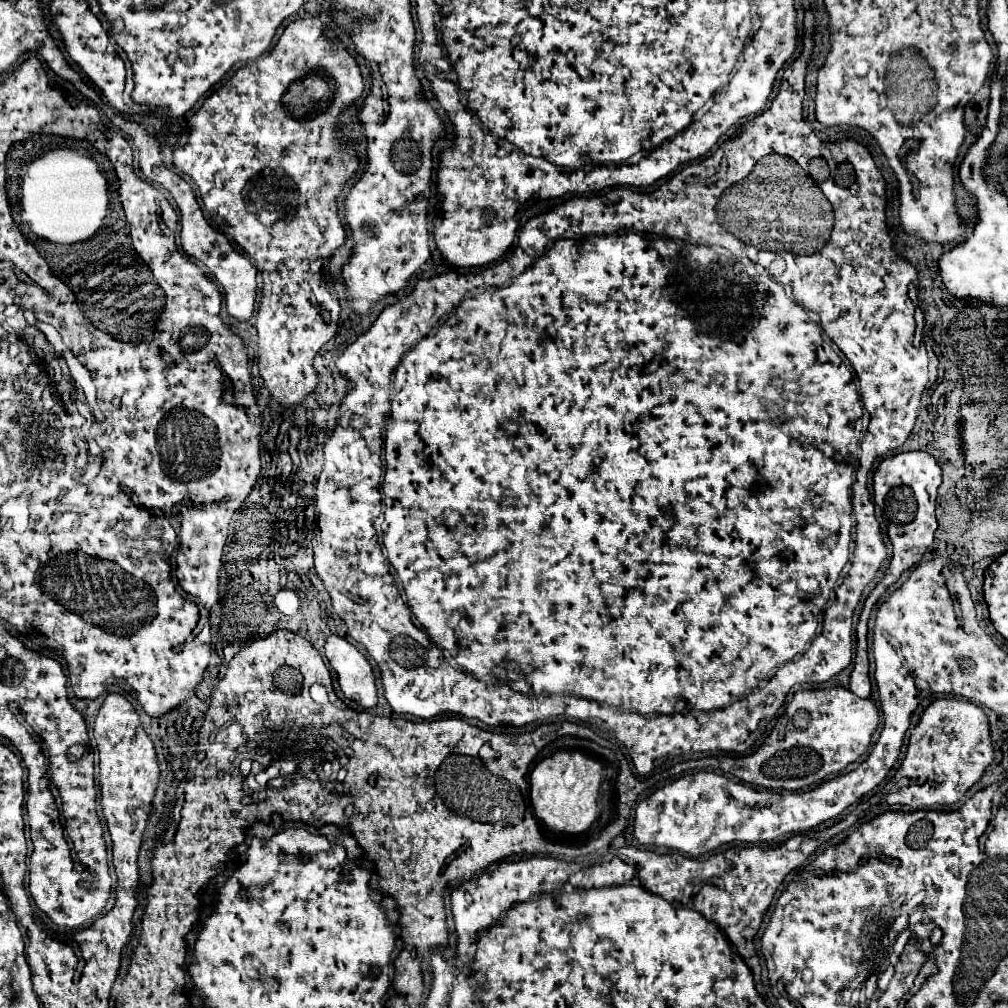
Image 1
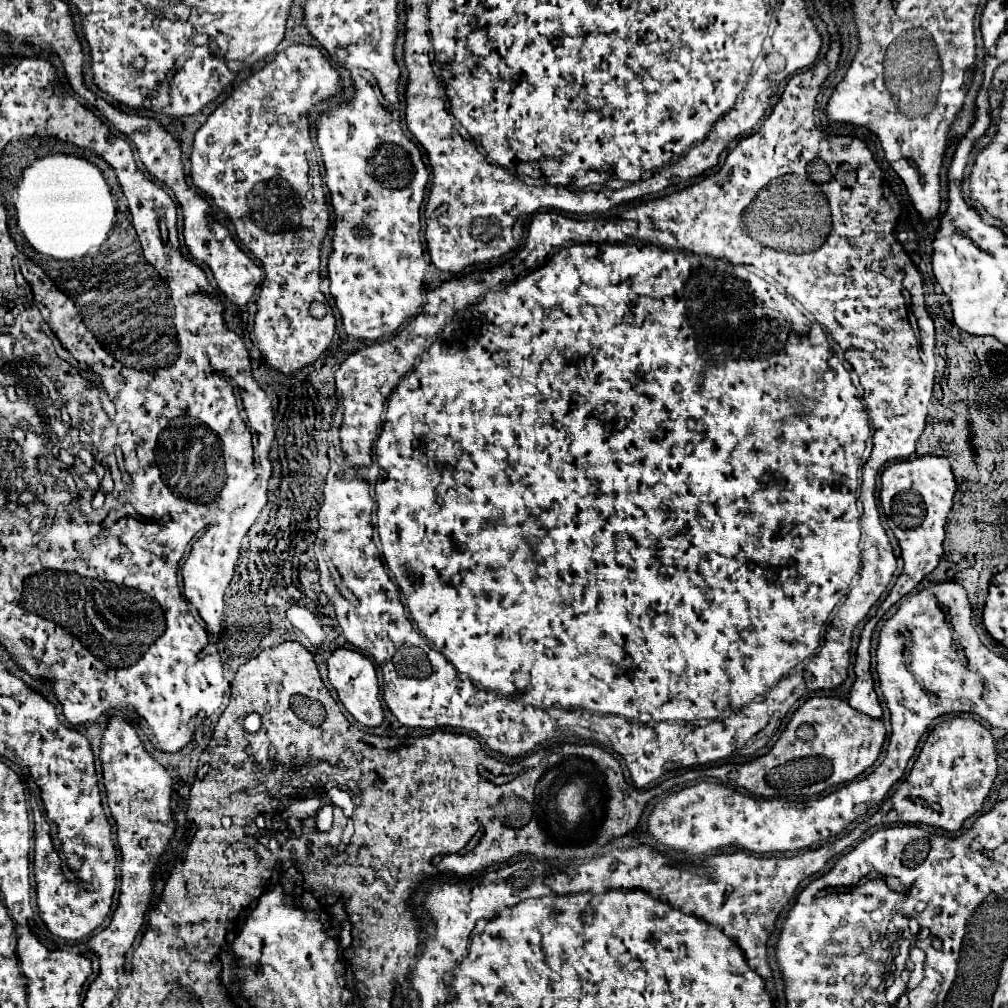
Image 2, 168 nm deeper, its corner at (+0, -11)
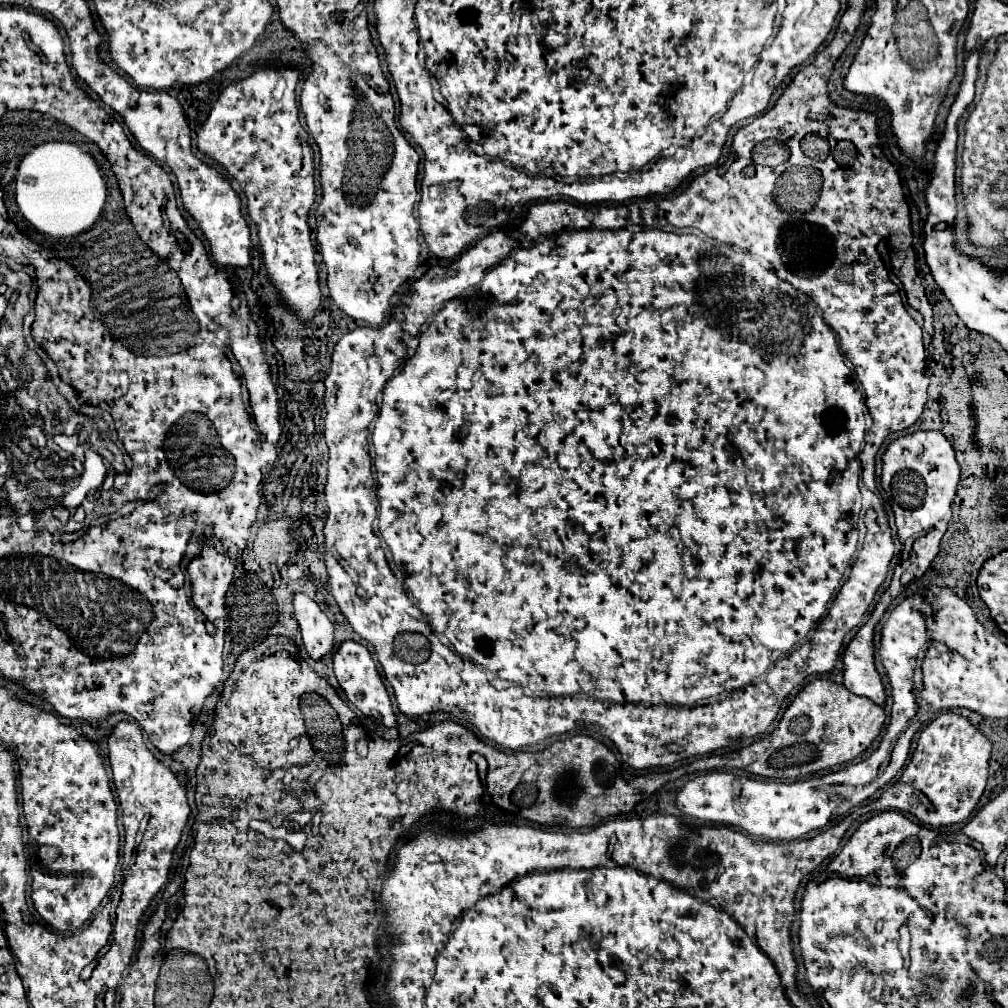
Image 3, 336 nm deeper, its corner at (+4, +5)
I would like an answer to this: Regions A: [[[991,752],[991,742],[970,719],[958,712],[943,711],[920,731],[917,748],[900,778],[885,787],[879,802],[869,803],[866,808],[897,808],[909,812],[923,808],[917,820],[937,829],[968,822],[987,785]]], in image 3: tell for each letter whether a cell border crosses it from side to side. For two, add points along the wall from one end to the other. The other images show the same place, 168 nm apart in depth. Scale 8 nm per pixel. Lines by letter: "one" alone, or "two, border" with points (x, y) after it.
A: one

